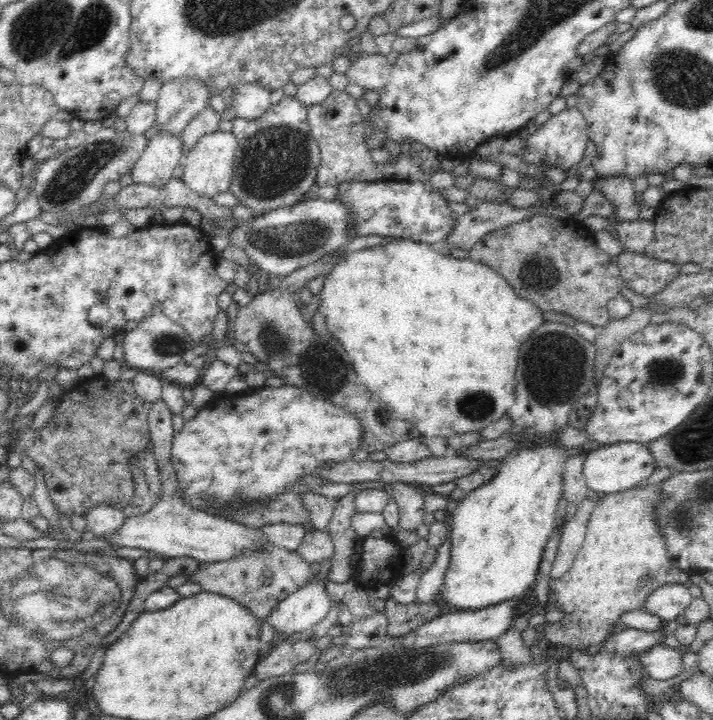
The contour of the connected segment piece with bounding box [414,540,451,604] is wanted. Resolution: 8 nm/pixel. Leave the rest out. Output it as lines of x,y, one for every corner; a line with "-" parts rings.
446,540
442,546
437,548
436,558
432,566
420,575
418,586
416,586
414,602
426,604
438,601
444,577
451,559
450,543
450,541

